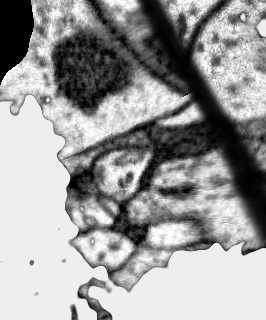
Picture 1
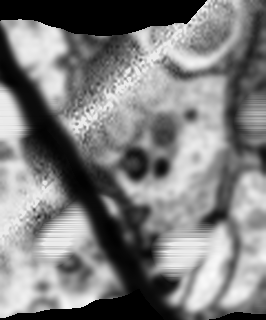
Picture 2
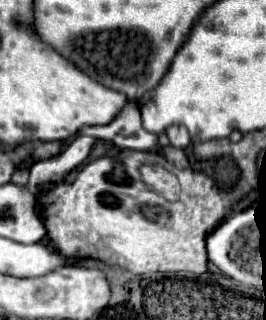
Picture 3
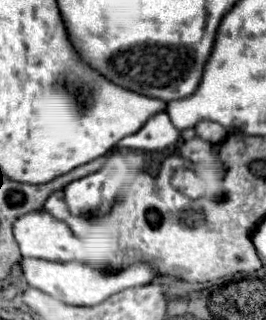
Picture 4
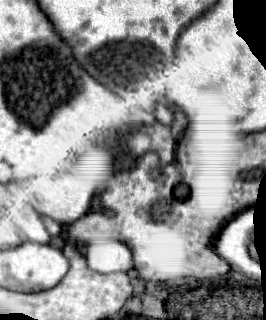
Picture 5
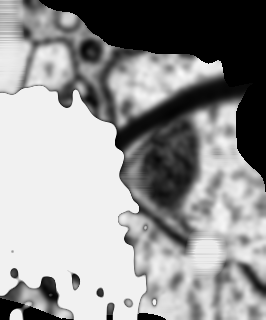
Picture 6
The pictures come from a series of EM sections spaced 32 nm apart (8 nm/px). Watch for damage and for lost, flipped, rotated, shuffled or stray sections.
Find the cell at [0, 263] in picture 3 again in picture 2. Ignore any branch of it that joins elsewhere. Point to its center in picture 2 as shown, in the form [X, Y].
[212, 275]

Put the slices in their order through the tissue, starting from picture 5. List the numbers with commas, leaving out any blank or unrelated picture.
5, 1, 4, 6, 3, 2

